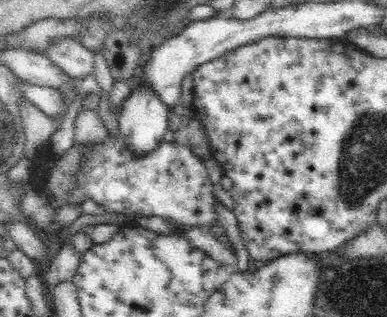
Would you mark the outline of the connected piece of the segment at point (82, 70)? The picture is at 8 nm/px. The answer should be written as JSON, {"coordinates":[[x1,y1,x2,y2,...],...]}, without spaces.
{"coordinates":[[69,34,54,36,40,50,54,66,64,71,66,76,87,76,93,74,93,53,80,39]]}

